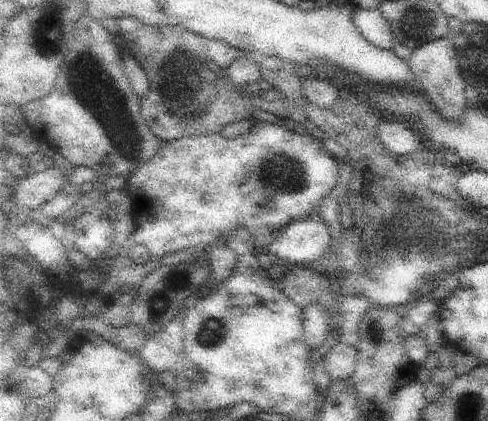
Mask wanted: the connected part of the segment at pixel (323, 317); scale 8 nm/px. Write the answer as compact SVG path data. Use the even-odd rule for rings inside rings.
M312 303L303 308L304 322L303 322L303 339L309 351L313 353L318 352L320 346L326 342L328 334L331 334L330 322L328 319L331 317L329 312L326 311L320 303Z

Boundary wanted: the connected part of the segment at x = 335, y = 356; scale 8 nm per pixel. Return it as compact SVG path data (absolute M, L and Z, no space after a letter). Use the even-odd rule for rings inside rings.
M336 342L330 354L324 360L325 371L330 374L330 380L347 381L354 372L359 350L346 342Z

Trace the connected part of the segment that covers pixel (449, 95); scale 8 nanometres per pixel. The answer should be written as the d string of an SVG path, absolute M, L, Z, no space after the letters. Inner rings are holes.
M452 36L442 37L419 46L407 60L414 78L423 87L428 98L434 103L437 111L449 121L458 122L467 109L465 88L467 82L462 78L460 65L457 59L456 47Z

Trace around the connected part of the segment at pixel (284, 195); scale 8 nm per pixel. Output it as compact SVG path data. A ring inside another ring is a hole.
M259 120L246 134L233 139L214 133L188 135L168 141L166 146L159 148L152 161L145 162L128 178L126 191L133 202L131 214L136 222L135 231L111 264L100 292L107 299L130 288L138 289L143 280L160 266L160 260L166 254L187 248L203 252L207 247L227 246L237 228L246 228L250 232L255 248L269 248L284 227L292 222L304 221L312 214L320 214L321 202L339 184L341 170L338 162L326 149L326 144L312 135L299 135L278 124ZM137 244L148 248L150 260L147 263L137 264L127 256L127 252Z

